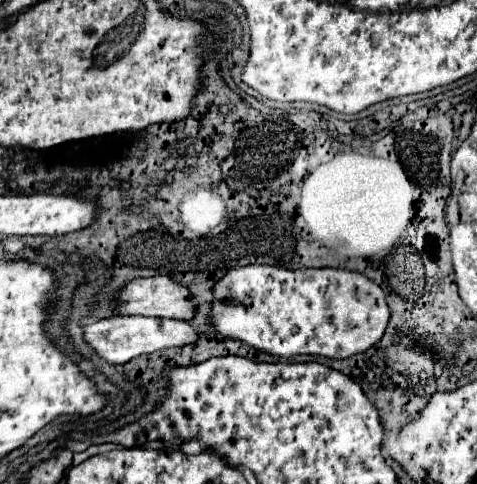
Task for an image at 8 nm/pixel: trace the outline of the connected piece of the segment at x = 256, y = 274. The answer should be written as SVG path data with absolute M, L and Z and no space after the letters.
M237 265L231 267L213 285L213 303L209 325L227 339L241 341L275 357L321 355L329 359L347 359L371 349L385 333L389 307L383 289L363 273L349 269L283 269L273 265Z

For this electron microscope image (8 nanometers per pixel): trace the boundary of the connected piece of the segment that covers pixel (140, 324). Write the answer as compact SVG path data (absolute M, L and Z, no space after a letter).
M113 315L95 323L83 325L83 339L107 363L127 363L143 353L153 353L167 347L181 347L197 341L197 333L187 321L159 319L159 317L121 317Z

